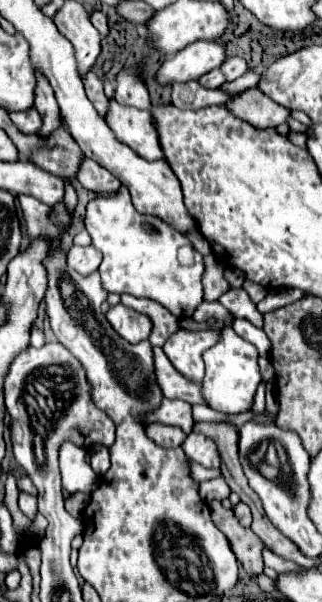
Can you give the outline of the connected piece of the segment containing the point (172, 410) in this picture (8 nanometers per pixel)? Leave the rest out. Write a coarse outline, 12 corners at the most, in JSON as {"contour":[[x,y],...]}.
{"contour":[[164,399],[146,421],[192,429],[192,405]]}

